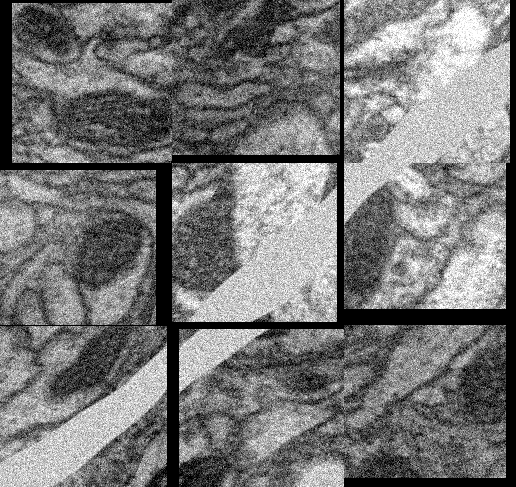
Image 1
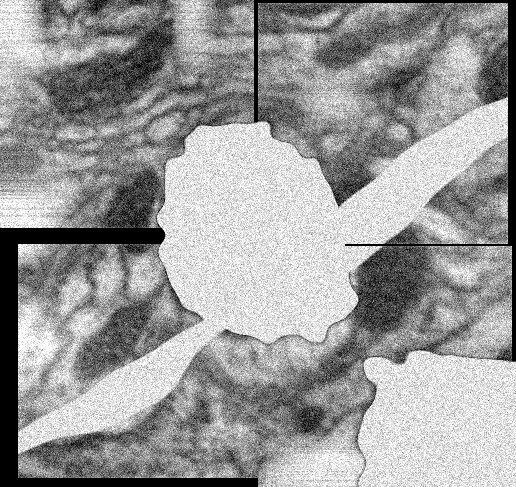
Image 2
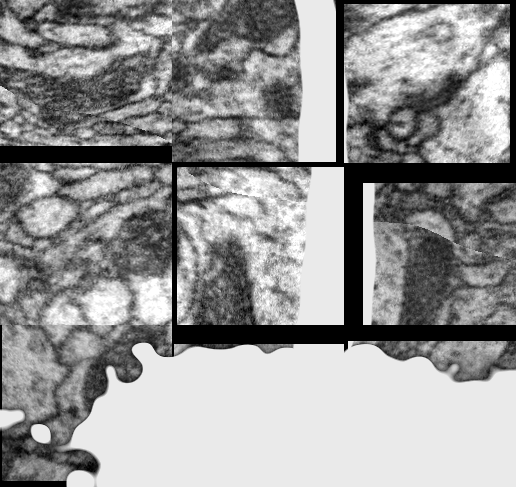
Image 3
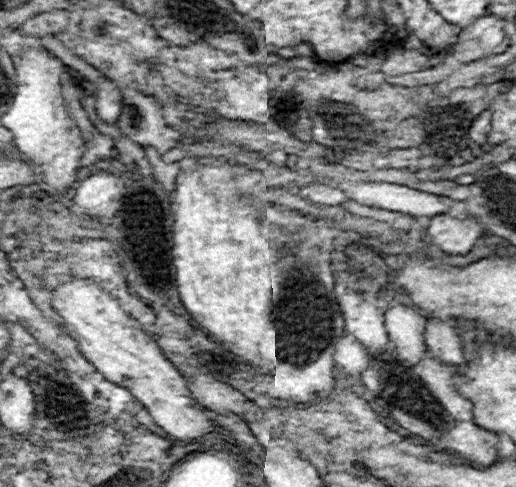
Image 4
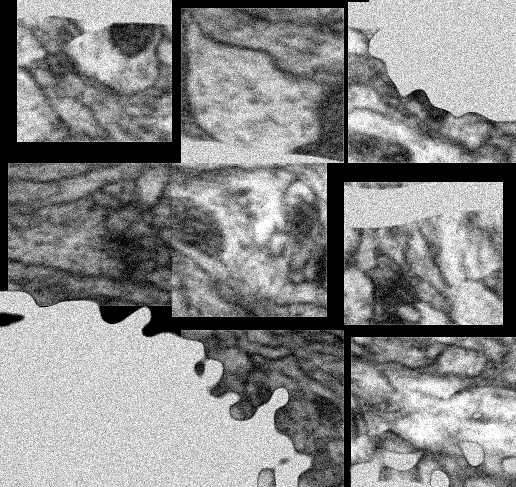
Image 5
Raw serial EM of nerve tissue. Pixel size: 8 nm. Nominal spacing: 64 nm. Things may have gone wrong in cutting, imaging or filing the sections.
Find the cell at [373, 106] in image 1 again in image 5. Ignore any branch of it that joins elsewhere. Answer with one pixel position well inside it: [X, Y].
[339, 452]

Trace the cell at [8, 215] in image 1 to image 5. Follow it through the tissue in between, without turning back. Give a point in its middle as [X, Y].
[457, 361]

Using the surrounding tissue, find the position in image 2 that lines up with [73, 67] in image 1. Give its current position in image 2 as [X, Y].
[63, 42]

